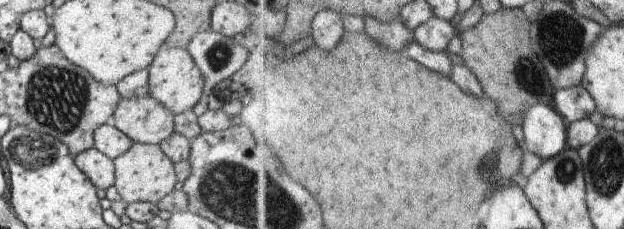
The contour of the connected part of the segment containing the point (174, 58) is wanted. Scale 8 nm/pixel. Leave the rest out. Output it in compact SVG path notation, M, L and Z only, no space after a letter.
M164 46L157 51L147 70L149 94L174 115L193 109L206 92L204 76L186 48Z

